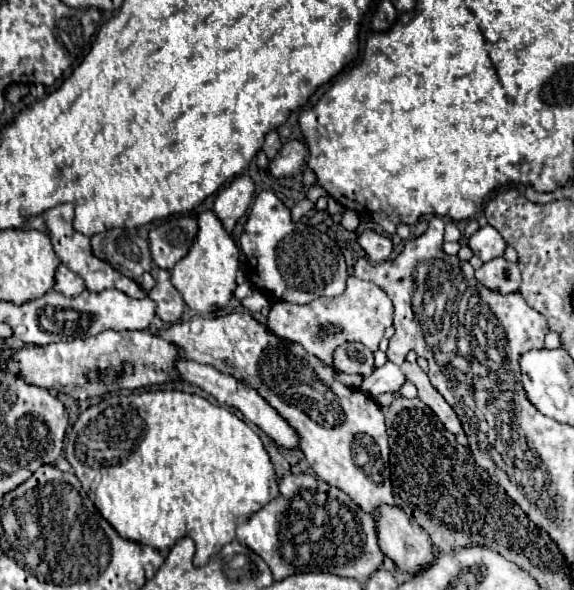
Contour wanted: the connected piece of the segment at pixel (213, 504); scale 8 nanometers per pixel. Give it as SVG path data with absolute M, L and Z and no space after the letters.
M175 389L112 396L90 406L78 416L66 436L64 452L92 504L122 538L164 554L180 538L188 536L196 544L194 566L198 568L212 554L220 552L224 544L234 540L240 522L278 494L274 466L248 424L230 410L210 404L206 398Z

